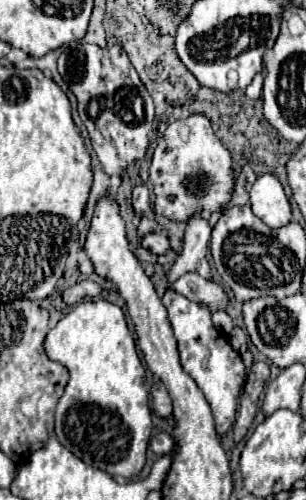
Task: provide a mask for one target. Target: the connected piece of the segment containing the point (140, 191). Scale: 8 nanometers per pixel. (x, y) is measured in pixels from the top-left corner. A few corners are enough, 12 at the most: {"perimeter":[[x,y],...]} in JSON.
{"perimeter":[[134,186],[132,206],[136,216],[150,210],[148,188]]}

